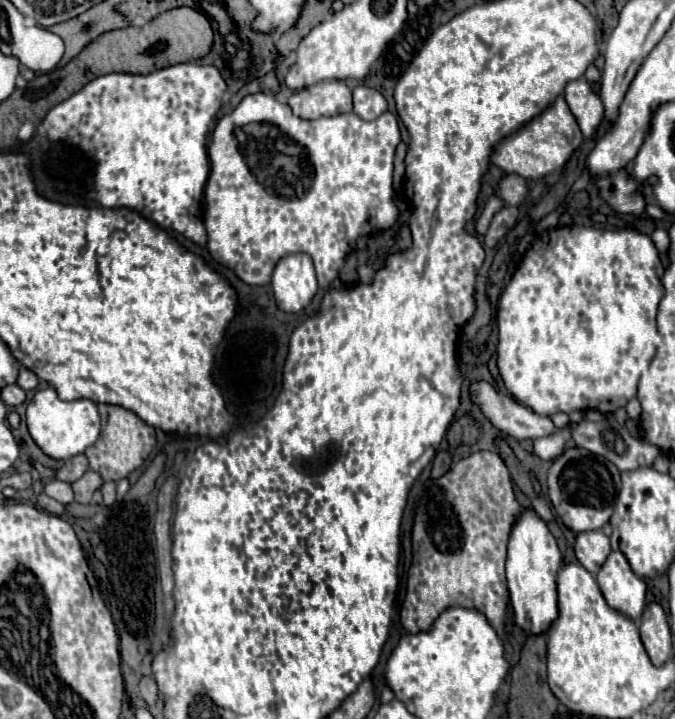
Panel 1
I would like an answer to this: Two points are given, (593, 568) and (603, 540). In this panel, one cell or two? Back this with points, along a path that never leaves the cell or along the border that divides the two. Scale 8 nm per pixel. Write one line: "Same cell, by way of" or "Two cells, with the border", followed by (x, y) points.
Same cell, by way of (587, 561)

